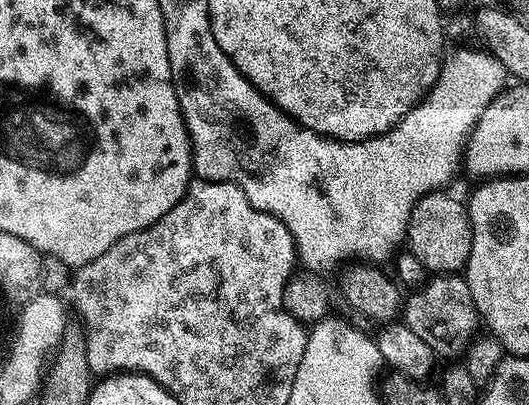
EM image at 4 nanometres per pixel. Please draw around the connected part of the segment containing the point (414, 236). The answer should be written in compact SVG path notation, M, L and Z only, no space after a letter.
M439 190L436 192L429 192L427 196L422 196L416 202L416 206L412 206L412 214L408 218L408 230L406 231L405 243L408 245L408 251L416 258L420 258L420 262L424 262L427 273L430 274L458 274L465 269L468 258L472 254L472 226L470 225L470 209L465 203L462 204L454 196L449 196L449 191Z

